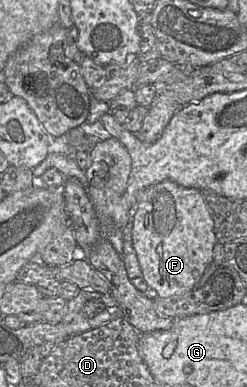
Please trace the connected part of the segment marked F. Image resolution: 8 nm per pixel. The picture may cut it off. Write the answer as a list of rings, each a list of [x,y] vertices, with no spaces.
[[[171,180],[145,188],[138,195],[131,226],[132,244],[142,277],[156,297],[180,295],[196,288],[196,284],[212,261],[214,246],[217,242],[213,219],[201,190],[185,188]]]

